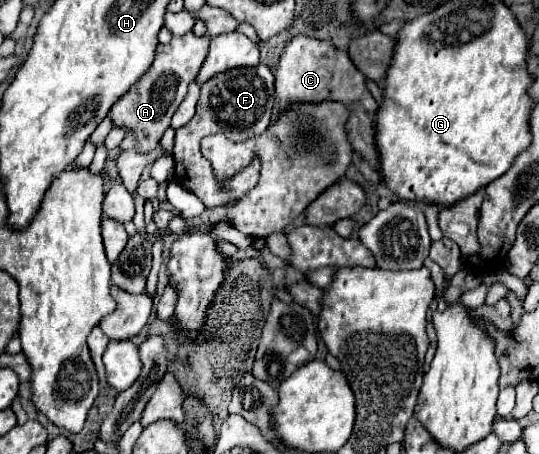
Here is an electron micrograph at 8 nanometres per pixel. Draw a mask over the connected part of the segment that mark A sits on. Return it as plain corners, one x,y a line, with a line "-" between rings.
189,30
183,36
173,36
169,44
159,44
155,52
155,60
149,66
149,70
125,92
113,106
111,106
111,118
113,124
125,126
125,130
133,130
137,134
137,152
149,152
157,146
163,132
169,128
169,122
187,96
189,84
197,78
201,64
205,62
205,56
209,52
209,34
195,36
193,30

